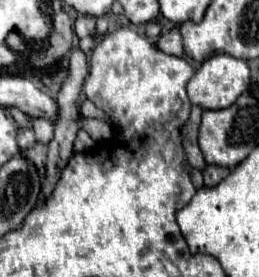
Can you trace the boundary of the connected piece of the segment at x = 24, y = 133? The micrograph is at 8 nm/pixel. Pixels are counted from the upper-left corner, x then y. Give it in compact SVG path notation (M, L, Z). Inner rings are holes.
M20 128L20 130L18 130L18 136L16 136L16 142L18 142L18 146L20 146L22 152L28 150L28 148L32 148L32 146L36 144L34 130L24 130L24 128Z

